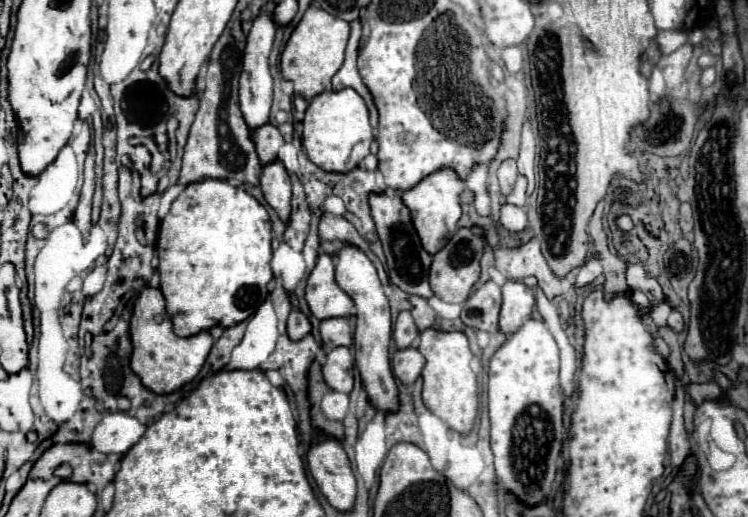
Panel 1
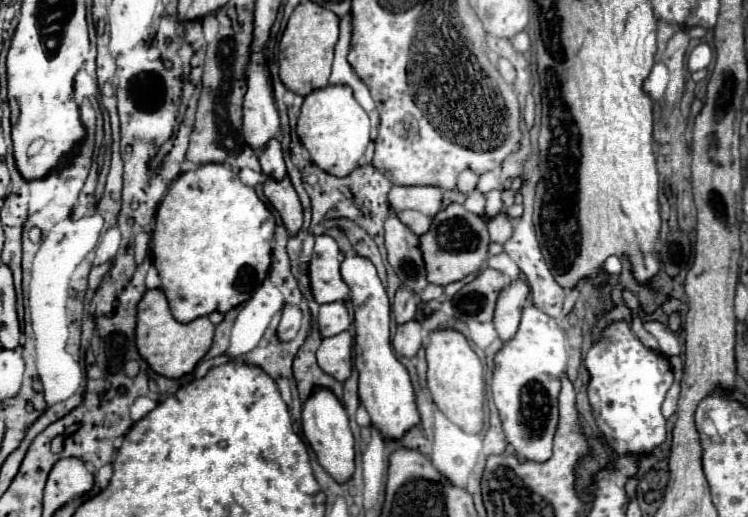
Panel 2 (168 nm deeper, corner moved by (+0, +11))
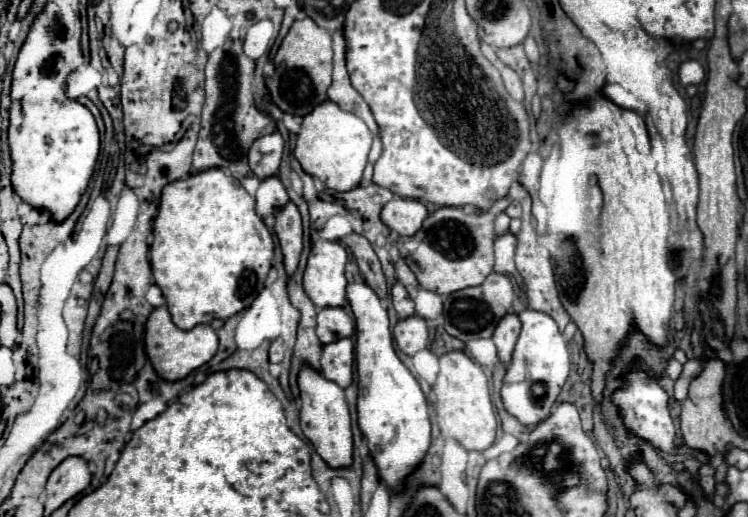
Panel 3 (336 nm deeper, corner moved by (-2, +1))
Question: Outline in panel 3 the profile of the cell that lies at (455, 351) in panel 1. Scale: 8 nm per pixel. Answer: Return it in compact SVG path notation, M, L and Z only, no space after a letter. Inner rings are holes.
M462 350L442 354L438 358L440 372L432 386L436 420L444 438L458 440L466 450L486 450L496 436L496 416L490 402L488 380L482 368Z

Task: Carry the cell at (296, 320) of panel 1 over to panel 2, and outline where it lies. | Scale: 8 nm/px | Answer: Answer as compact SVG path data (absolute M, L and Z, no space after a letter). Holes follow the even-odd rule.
M288 304L288 306L282 310L282 320L280 320L278 330L276 330L278 340L282 340L282 342L292 340L292 338L296 336L298 328L300 328L300 320L302 320L300 310L298 310L296 306L290 306L290 304Z

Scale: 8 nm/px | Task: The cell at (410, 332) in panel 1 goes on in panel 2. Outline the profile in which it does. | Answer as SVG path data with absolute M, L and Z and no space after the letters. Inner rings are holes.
M398 288L391 305L391 314L398 324L404 324L416 316L416 296L408 288Z

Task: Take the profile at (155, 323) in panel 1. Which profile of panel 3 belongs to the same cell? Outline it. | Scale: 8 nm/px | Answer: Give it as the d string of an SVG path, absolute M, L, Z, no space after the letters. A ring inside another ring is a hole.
M160 306L160 308L154 308L152 314L148 316L146 330L144 330L144 344L146 344L146 354L148 354L154 370L158 372L158 376L164 380L176 382L176 380L186 378L192 370L200 368L202 364L206 364L216 354L218 336L208 324L198 324L188 332L180 330L170 320L168 308Z

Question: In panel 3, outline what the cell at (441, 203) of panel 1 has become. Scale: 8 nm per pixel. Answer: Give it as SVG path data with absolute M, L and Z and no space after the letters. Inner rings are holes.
M392 198L382 208L382 222L400 236L414 236L424 218L428 218L428 208L420 200L410 198Z

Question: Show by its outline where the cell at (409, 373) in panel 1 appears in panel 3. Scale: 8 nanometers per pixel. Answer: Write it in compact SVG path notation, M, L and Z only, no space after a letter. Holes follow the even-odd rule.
M418 316L400 320L394 326L394 340L406 356L414 356L416 352L424 350L426 344L428 344L428 324L426 324L426 320L418 318Z

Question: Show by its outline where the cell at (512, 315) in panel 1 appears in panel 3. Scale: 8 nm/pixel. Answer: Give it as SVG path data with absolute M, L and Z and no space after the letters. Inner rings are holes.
M506 314L494 330L492 340L498 348L498 358L500 358L502 364L508 364L510 358L512 358L512 350L514 350L516 340L518 340L520 326L522 326L522 322L520 322L518 314Z

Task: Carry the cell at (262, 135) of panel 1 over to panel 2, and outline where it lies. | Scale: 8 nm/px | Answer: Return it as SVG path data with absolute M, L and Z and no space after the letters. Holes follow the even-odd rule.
M270 140L270 144L258 152L258 160L262 166L262 172L268 178L274 180L282 180L286 176L286 166L284 166L284 158L282 158L282 148L278 140Z

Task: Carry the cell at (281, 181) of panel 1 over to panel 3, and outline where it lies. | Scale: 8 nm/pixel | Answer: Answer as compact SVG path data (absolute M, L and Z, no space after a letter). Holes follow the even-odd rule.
M288 202L288 206L276 210L274 218L276 218L274 230L284 254L284 266L288 276L292 276L302 252L302 218L294 202Z

